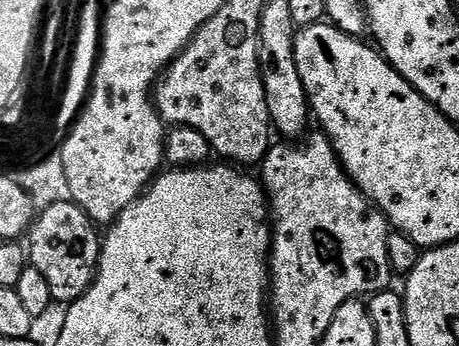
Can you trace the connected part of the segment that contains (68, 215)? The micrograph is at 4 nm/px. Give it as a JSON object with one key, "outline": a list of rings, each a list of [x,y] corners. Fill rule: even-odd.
{"outline":[[[71,200],[53,203],[34,217],[27,231],[29,265],[33,266],[35,272],[39,272],[47,280],[48,286],[51,287],[54,303],[72,304],[79,301],[97,279],[97,265],[101,259],[101,243],[103,241],[102,235],[100,233],[97,235],[97,230],[98,227],[87,216],[87,212],[83,212],[83,208],[79,208]]]}

